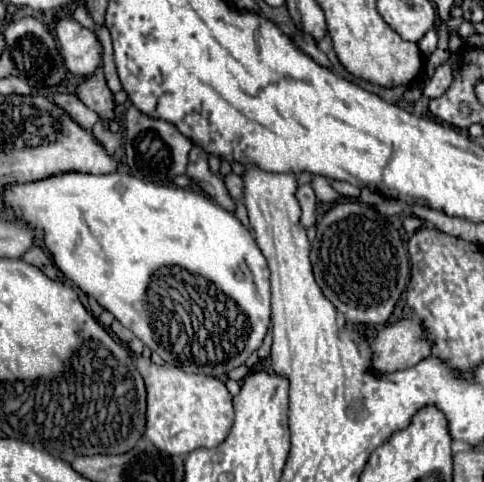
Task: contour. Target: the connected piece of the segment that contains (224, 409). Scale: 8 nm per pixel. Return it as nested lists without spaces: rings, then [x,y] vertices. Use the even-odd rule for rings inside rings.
[[[144,356],[136,358],[138,372],[148,384],[144,438],[170,456],[186,456],[198,448],[216,448],[232,428],[232,396],[214,376],[190,376],[174,366],[158,366]]]

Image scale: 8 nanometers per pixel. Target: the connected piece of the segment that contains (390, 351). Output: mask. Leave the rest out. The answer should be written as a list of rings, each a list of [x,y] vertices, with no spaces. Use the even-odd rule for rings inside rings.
[[[416,316],[384,326],[374,342],[374,370],[396,372],[410,368],[432,354],[432,342]]]

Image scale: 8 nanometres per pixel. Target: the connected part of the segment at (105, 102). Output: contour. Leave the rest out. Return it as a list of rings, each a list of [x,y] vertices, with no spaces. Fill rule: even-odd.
[[[98,68],[98,72],[94,72],[94,76],[86,78],[78,88],[76,88],[78,98],[90,108],[94,110],[102,120],[114,120],[114,96],[106,86],[102,68]]]

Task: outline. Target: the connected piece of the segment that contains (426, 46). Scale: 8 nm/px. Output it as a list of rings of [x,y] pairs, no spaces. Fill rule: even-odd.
[[[432,28],[428,34],[424,34],[424,38],[422,38],[418,44],[420,44],[422,52],[424,52],[426,56],[430,56],[430,54],[436,50],[436,44],[438,44],[438,32]]]

